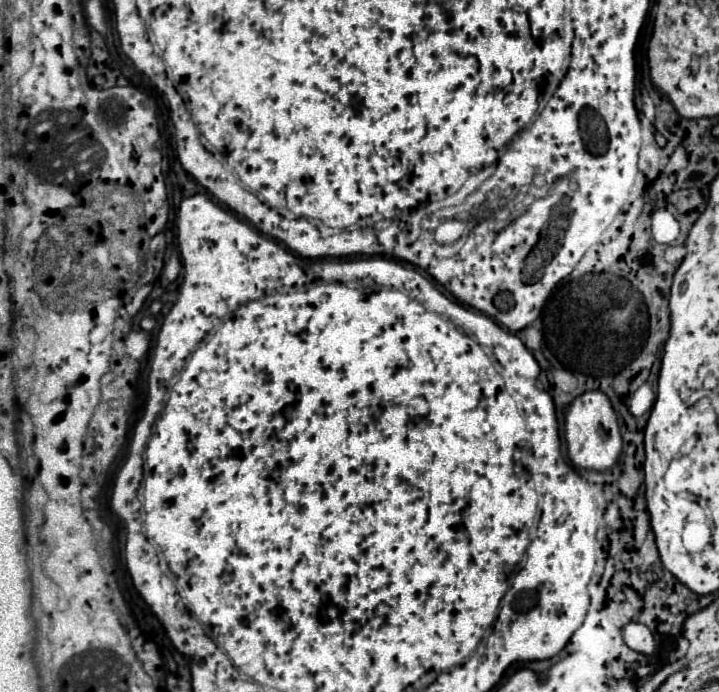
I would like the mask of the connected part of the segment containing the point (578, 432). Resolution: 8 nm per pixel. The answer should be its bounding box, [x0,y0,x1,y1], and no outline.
[564,390,622,472]

